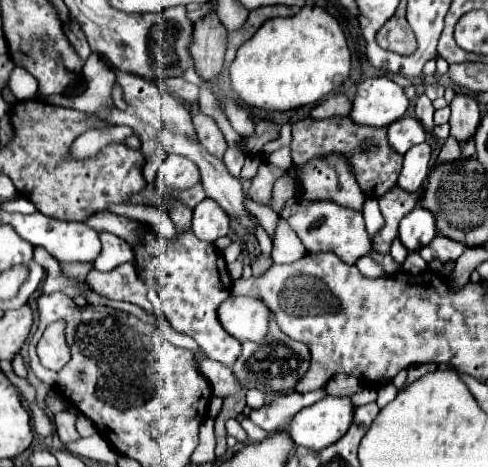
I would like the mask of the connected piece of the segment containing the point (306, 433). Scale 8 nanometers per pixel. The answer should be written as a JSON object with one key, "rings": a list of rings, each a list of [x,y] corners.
{"rings":[[[324,397],[322,401],[300,409],[290,421],[288,435],[296,447],[324,449],[346,433],[354,417],[354,405],[346,397]]]}

